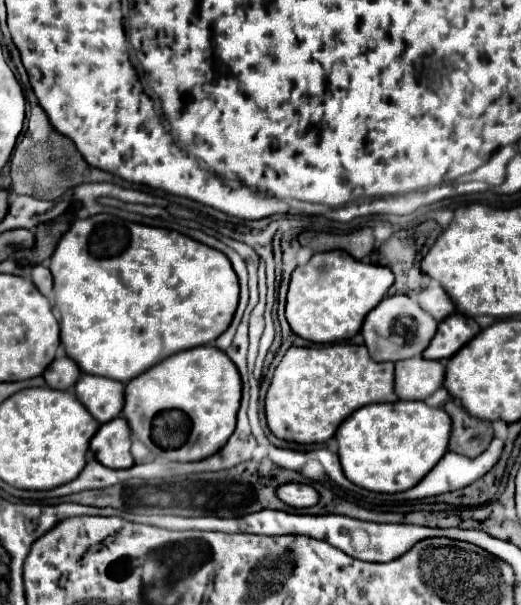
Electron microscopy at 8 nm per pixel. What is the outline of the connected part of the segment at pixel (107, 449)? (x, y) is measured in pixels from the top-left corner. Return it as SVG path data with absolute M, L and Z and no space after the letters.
M114 418L98 428L90 440L90 450L110 468L130 468L134 464L130 454L130 428L124 418Z

